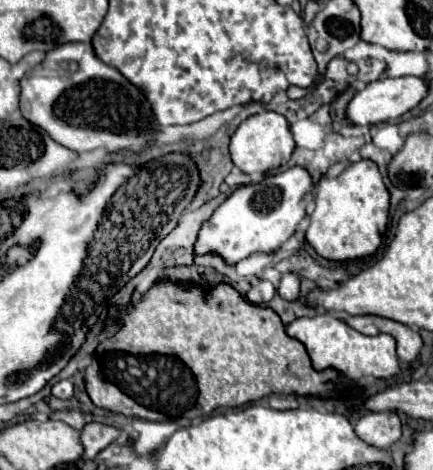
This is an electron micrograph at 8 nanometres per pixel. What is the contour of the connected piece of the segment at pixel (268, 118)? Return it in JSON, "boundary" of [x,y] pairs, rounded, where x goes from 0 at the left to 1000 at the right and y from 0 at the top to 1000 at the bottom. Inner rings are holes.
{"boundary":[[[600,238],[587,247],[573,247],[550,277],[536,289],[531,302],[531,332],[536,332],[536,349],[545,357],[554,357],[564,370],[614,370],[624,362],[642,362],[647,353],[656,353],[670,332],[679,323],[679,294],[674,281],[665,272],[665,260],[651,243],[642,238]]]}

